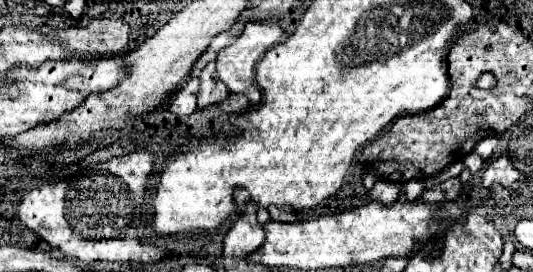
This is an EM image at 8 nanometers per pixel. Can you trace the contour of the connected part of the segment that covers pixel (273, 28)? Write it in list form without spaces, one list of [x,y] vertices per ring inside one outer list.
[[[247,22],[243,34],[235,40],[235,44],[229,46],[229,48],[223,48],[217,56],[217,74],[227,84],[229,92],[241,92],[253,104],[257,104],[261,100],[261,90],[255,86],[255,80],[253,80],[255,66],[261,60],[261,56],[269,48],[279,44],[283,38],[285,38],[285,30],[279,24],[273,24],[273,22]]]

